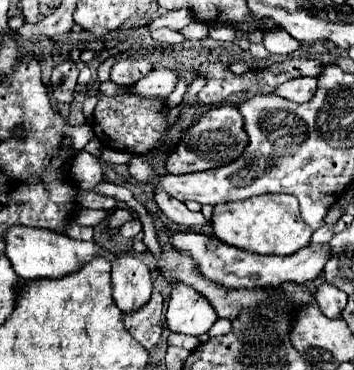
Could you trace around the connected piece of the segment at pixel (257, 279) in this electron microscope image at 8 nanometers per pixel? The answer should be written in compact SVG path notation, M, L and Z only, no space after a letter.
M192 231L172 233L170 241L174 243L174 247L178 247L178 251L196 259L200 273L204 273L208 279L212 279L224 287L236 287L236 289L276 287L282 283L314 281L324 271L324 265L330 259L330 247L316 247L316 245L302 247L302 251L288 255L286 259L282 259L278 255L246 255L246 251L226 247L226 243L222 243L216 237L208 237L208 235L192 233Z

